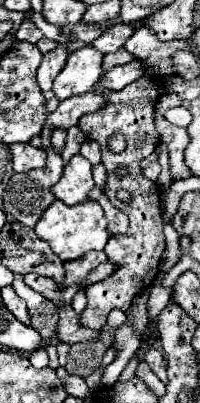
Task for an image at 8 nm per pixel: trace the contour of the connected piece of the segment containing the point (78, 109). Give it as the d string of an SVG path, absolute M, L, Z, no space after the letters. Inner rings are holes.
M87 91L83 95L73 95L69 99L61 101L61 105L57 107L57 111L47 117L47 123L45 123L43 131L41 131L43 149L47 149L47 143L51 139L51 129L53 127L61 127L61 129L73 127L73 125L77 125L77 121L85 113L99 111L101 107L105 107L105 103L107 103L107 99L101 93L97 93L97 91Z

